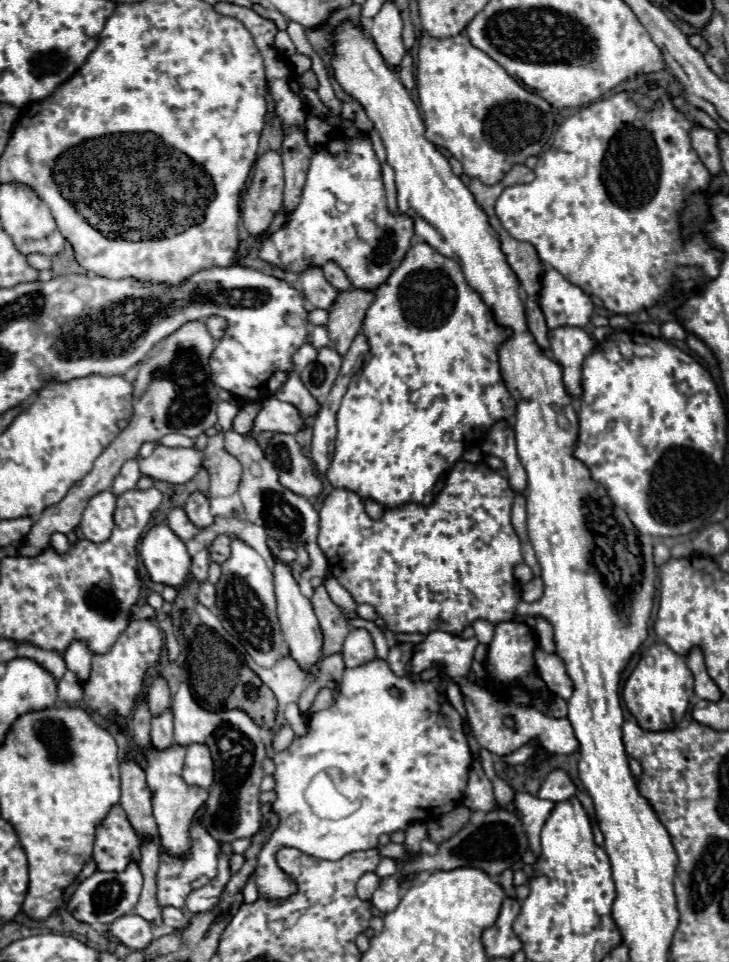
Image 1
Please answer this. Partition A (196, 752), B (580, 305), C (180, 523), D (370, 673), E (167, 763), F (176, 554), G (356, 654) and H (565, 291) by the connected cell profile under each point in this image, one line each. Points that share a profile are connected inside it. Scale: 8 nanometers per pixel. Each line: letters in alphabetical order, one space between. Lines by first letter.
A
B H
C
D
E
F
G

